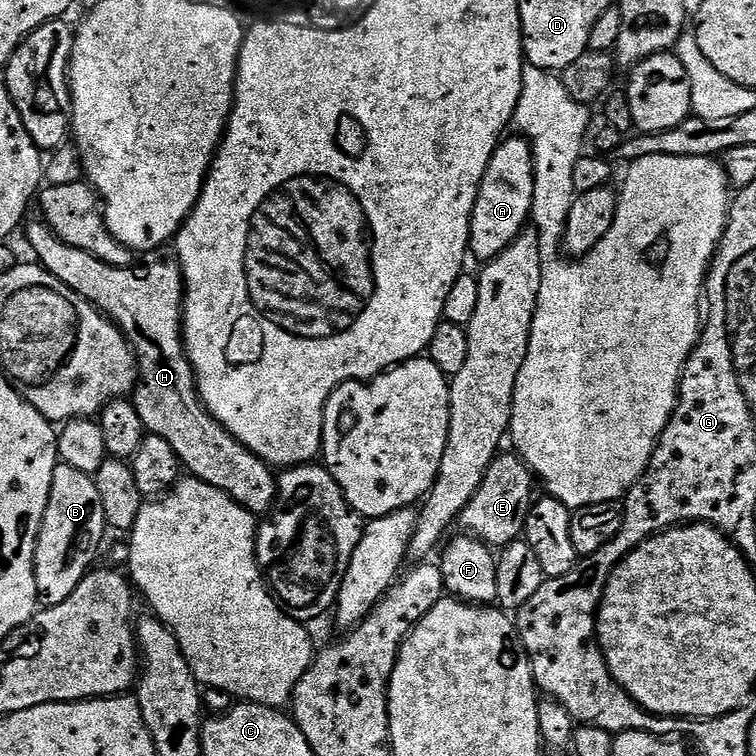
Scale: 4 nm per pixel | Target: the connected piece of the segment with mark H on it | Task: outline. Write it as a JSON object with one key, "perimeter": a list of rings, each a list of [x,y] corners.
{"perimeter":[[[43,222],[29,223],[28,244],[36,251],[35,259],[40,267],[45,268],[58,282],[70,286],[74,294],[82,294],[82,298],[90,301],[99,312],[104,313],[120,333],[128,339],[132,347],[132,355],[136,357],[138,383],[131,397],[133,406],[138,410],[138,418],[142,418],[145,433],[152,433],[168,442],[179,463],[183,465],[197,480],[206,482],[218,490],[222,490],[234,502],[238,502],[246,511],[253,514],[267,514],[272,511],[276,502],[277,477],[273,469],[258,458],[238,438],[234,438],[220,423],[208,413],[208,407],[200,401],[200,392],[196,389],[196,375],[192,364],[188,361],[188,353],[184,351],[182,339],[182,307],[184,305],[184,276],[180,273],[180,263],[173,249],[165,246],[158,254],[147,257],[145,264],[119,268],[110,266],[98,258],[94,258],[86,250],[78,250],[69,244],[63,244]]]}

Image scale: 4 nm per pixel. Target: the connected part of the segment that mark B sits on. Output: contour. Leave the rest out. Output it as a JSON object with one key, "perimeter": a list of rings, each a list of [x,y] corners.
{"perimeter":[[[57,463],[54,478],[50,482],[50,498],[46,502],[42,526],[36,539],[36,599],[40,608],[58,606],[66,602],[70,594],[74,594],[78,582],[82,582],[84,575],[97,563],[96,555],[100,552],[104,532],[106,533],[106,525],[102,514],[102,497],[98,495],[95,479],[82,470],[74,470],[74,466]]]}

